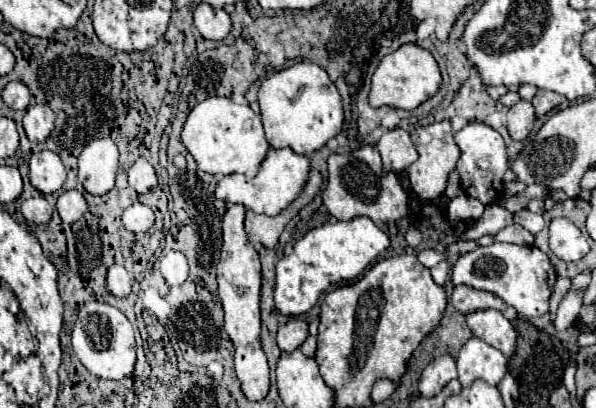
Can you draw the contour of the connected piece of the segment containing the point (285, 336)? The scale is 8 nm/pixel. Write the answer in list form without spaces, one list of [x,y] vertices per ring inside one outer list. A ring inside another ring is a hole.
[[[291,317],[277,333],[277,343],[281,351],[295,351],[309,337],[308,323],[299,317]]]

